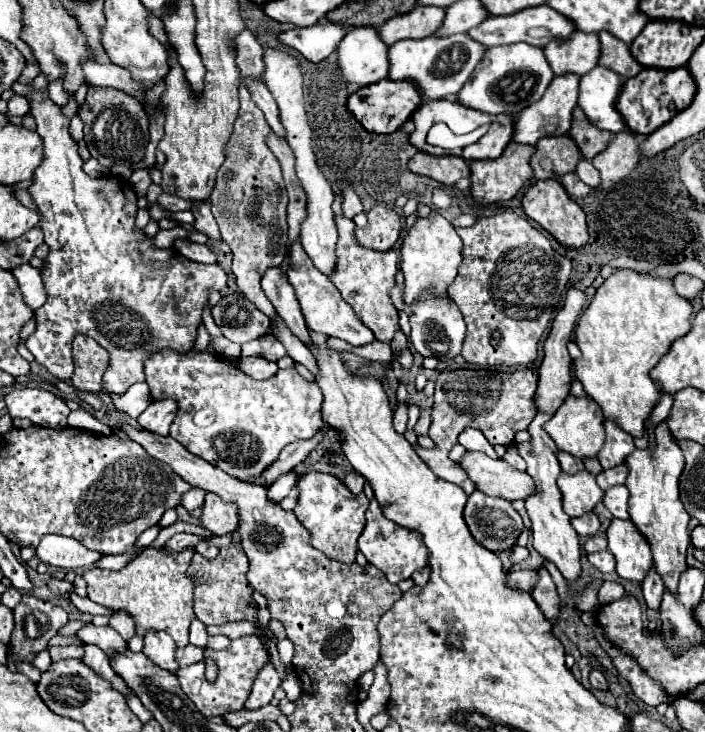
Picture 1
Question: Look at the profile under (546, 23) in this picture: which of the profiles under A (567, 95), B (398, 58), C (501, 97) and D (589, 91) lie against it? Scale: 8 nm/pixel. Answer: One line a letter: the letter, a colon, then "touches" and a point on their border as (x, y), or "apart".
A: apart
B: touches (476, 40)
C: touches (514, 43)
D: apart

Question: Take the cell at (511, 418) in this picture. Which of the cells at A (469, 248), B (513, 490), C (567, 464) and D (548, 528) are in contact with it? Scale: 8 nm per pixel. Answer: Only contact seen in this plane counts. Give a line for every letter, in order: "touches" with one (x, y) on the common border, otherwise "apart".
A: touches (505, 369)
B: touches (467, 475)
C: apart
D: touches (531, 420)

